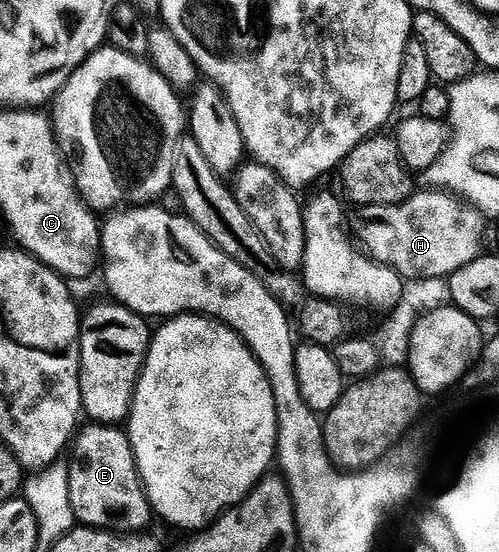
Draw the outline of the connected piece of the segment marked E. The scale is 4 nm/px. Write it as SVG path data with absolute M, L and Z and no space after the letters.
M92 422L87 426L91 427L84 426L78 432L69 458L69 501L76 520L84 527L100 527L102 531L142 532L146 528L143 526L153 519L153 512L143 489L130 434L115 425Z

